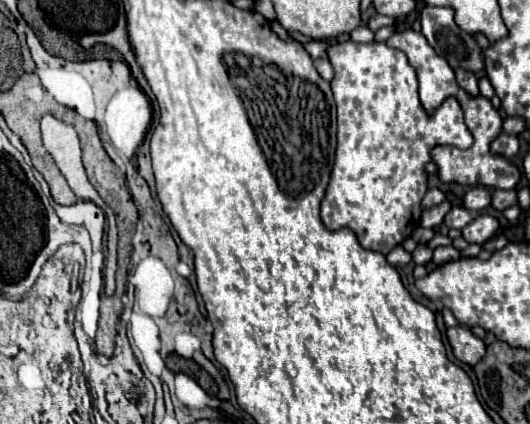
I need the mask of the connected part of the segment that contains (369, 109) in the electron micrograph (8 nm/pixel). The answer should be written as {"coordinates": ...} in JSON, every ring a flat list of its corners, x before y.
{"coordinates":[[338,43,328,49,328,59,334,67,332,93,338,107,338,147,336,147,332,175,322,199,322,223,336,231,348,227,356,233,364,249,388,255,400,241,412,235,420,223,420,201,426,193,424,163,430,161,430,147,436,143,468,149,472,145,470,131,464,125,464,115,452,97,446,99,434,115,426,115,418,101,418,81,414,69,402,51,390,49,386,43]]}

